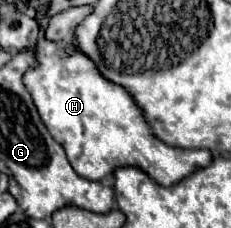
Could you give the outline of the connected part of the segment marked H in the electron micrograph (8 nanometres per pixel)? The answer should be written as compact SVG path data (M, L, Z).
M41 20L41 34L37 40L39 66L29 70L23 76L23 82L33 96L43 124L65 148L67 158L79 176L87 180L103 180L121 166L137 166L157 184L175 186L181 178L193 174L193 170L213 162L209 150L183 150L157 140L129 92L107 82L97 72L95 64L77 52L73 40L63 46L45 40L45 26L47 20Z

